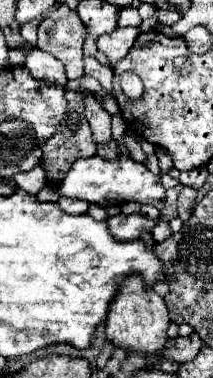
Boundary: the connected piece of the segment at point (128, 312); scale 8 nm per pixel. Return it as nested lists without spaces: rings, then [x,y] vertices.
[[[139,273],[131,277],[123,277],[109,305],[107,339],[117,347],[131,349],[141,355],[155,355],[163,349],[167,341],[167,325],[169,325],[169,313],[167,313],[163,297],[157,295],[153,289],[147,289]]]

